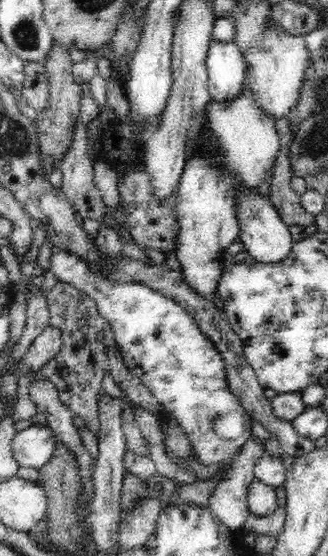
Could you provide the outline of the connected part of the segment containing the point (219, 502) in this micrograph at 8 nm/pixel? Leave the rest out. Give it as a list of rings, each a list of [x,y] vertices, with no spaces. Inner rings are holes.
[[[259,439],[248,440],[241,449],[239,454],[233,459],[230,467],[223,472],[222,480],[217,484],[208,504],[212,516],[234,532],[242,531],[243,524],[245,524],[247,516],[250,515],[247,494],[254,480],[255,462],[266,453],[265,442]]]

